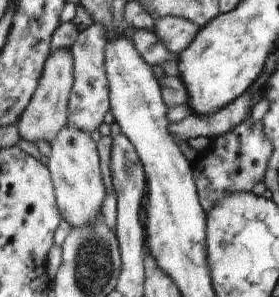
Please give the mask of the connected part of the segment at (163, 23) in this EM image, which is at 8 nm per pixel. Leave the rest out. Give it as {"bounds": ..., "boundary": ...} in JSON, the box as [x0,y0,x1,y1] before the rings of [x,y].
{"bounds":[154,16,201,55],"boundary":[[[160,16],[154,19],[154,32],[171,53],[179,55],[193,43],[201,28],[189,20],[175,16]]]}

